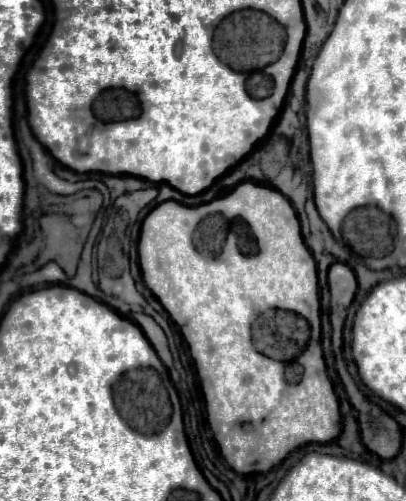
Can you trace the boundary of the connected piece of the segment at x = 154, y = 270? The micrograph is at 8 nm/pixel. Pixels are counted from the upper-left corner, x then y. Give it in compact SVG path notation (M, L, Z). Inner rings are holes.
M244 181L244 183L240 183L240 185L236 185L236 187L234 187L234 191L232 191L232 193L228 193L228 195L226 195L226 196L223 196L223 197L221 197L221 198L219 198L219 199L216 199L216 200L214 200L214 201L211 201L211 202L209 202L209 203L205 203L205 204L201 204L201 205L198 205L198 206L186 206L186 205L180 205L180 203L176 203L176 201L164 201L164 202L163 202L163 203L160 203L160 205L158 205L158 207L156 207L156 209L152 209L152 210L151 210L151 211L150 211L150 212L149 212L149 213L148 213L148 217L146 217L146 219L144 219L144 220L143 220L143 222L142 222L142 231L140 231L140 241L138 241L138 257L140 257L140 267L142 267L142 275L144 275L144 283L146 283L146 287L148 287L148 289L150 289L150 291L152 291L152 293L154 293L154 295L156 295L156 297L158 297L158 299L160 299L160 303L162 303L162 305L164 305L164 309L166 309L166 311L168 311L168 313L170 313L170 317L172 317L172 319L174 319L174 321L176 321L176 323L178 323L178 327L180 327L180 331L182 331L182 335L184 335L184 339L186 339L186 343L188 343L188 347L190 347L190 355L192 355L192 359L194 359L194 363L196 363L196 371L198 371L198 377L200 377L200 381L202 381L202 383L204 383L204 385L214 385L214 383L216 383L216 385L214 385L214 417L216 417L216 419L218 419L218 421L214 421L214 423L209 423L209 426L210 426L210 429L211 429L211 431L212 431L212 433L213 433L213 436L214 436L214 440L215 440L215 442L216 442L216 444L217 444L217 445L218 445L218 448L219 448L219 451L220 451L220 454L221 454L221 455L222 455L222 457L223 457L223 458L224 458L224 459L225 459L225 461L226 461L226 462L227 462L227 463L228 463L228 465L229 465L229 466L230 466L230 467L231 467L231 468L232 468L232 469L233 469L233 470L234 470L234 471L235 471L235 472L237 472L237 473L239 473L239 474L242 474L242 475L253 475L253 474L258 474L258 473L266 473L266 472L268 472L268 471L270 471L270 470L271 470L271 469L273 469L273 468L274 468L274 467L276 467L276 466L278 466L278 465L279 465L279 464L281 464L281 463L282 463L282 462L283 462L283 461L284 461L284 460L285 460L285 458L286 458L286 456L288 456L288 455L289 455L289 453L290 453L290 452L292 452L292 451L293 451L293 450L294 450L294 449L296 449L296 447L300 447L300 445L306 445L306 444L308 444L308 443L328 443L328 441L332 441L332 439L336 439L336 437L338 437L338 435L340 435L340 405L338 405L338 399L336 399L336 395L334 395L334 389L332 389L332 383L330 383L330 379L328 379L328 375L326 375L326 365L325 365L325 361L324 361L324 358L323 358L323 356L316 356L316 355L312 355L312 353L310 353L310 356L307 356L307 352L306 352L306 351L307 351L307 350L305 350L305 351L303 351L303 352L302 352L302 353L301 353L301 354L300 354L300 356L299 356L299 362L298 362L298 363L300 363L300 365L302 365L302 367L303 367L303 368L304 368L304 372L303 372L303 375L302 375L302 378L301 378L301 380L300 380L300 382L298 382L298 383L296 383L296 384L295 384L295 383L294 383L294 384L290 384L290 383L287 383L287 382L286 382L286 381L285 381L285 379L284 379L284 372L285 372L285 367L286 367L286 361L276 361L276 359L270 359L270 357L268 357L268 355L264 355L264 353L260 353L260 351L258 351L258 349L256 349L256 347L254 347L254 339L252 339L252 325L254 325L254 321L256 321L256 319L258 319L258 317L260 317L260 315L262 315L262 313L267 313L267 310L269 310L269 309L288 309L288 311L293 311L293 312L294 312L294 313L298 313L298 315L300 315L300 316L301 316L301 317L303 317L303 318L304 318L304 319L306 319L306 321L307 321L307 322L308 322L308 324L309 324L309 326L310 326L310 328L311 328L311 334L318 334L318 335L320 335L320 301L319 301L319 294L318 294L318 279L317 279L317 269L316 269L316 263L314 263L314 257L312 257L312 255L310 255L310 251L308 251L308 249L306 249L306 245L304 245L304 241L302 241L302 235L300 235L300 227L298 227L298 219L296 219L296 215L294 215L294 209L292 209L292 205L290 205L290 201L286 201L286 197L284 197L284 195L282 195L282 193L278 193L278 191L276 191L276 189L272 189L272 187L268 187L268 185L260 185L260 183L254 183L254 181ZM198 223L200 223L200 225L199 225L199 226L198 226L198 231L199 231L199 232L200 232L200 235L196 235L196 236L195 236L195 238L193 238L193 241L192 241L192 235L194 235L194 229L196 229L196 225L198 225ZM190 245L192 245L192 247L194 247L194 245L195 245L195 246L196 246L196 247L197 247L197 250L198 250L198 251L200 251L200 252L202 252L202 253L205 253L205 254L213 254L213 255L214 255L214 254L220 254L220 255L216 255L216 259L214 259L214 257L204 257L204 255L202 255L202 253L194 253L194 249L188 249L188 247L190 247Z

